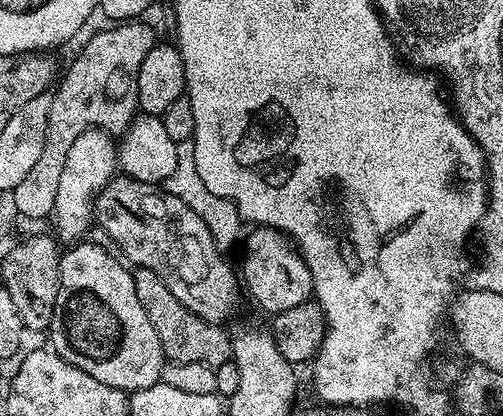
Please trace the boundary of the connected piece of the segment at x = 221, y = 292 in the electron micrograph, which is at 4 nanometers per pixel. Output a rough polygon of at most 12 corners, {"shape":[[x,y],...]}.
{"shape":[[116,174],[93,220],[128,265],[222,325],[241,280],[166,187]]}

